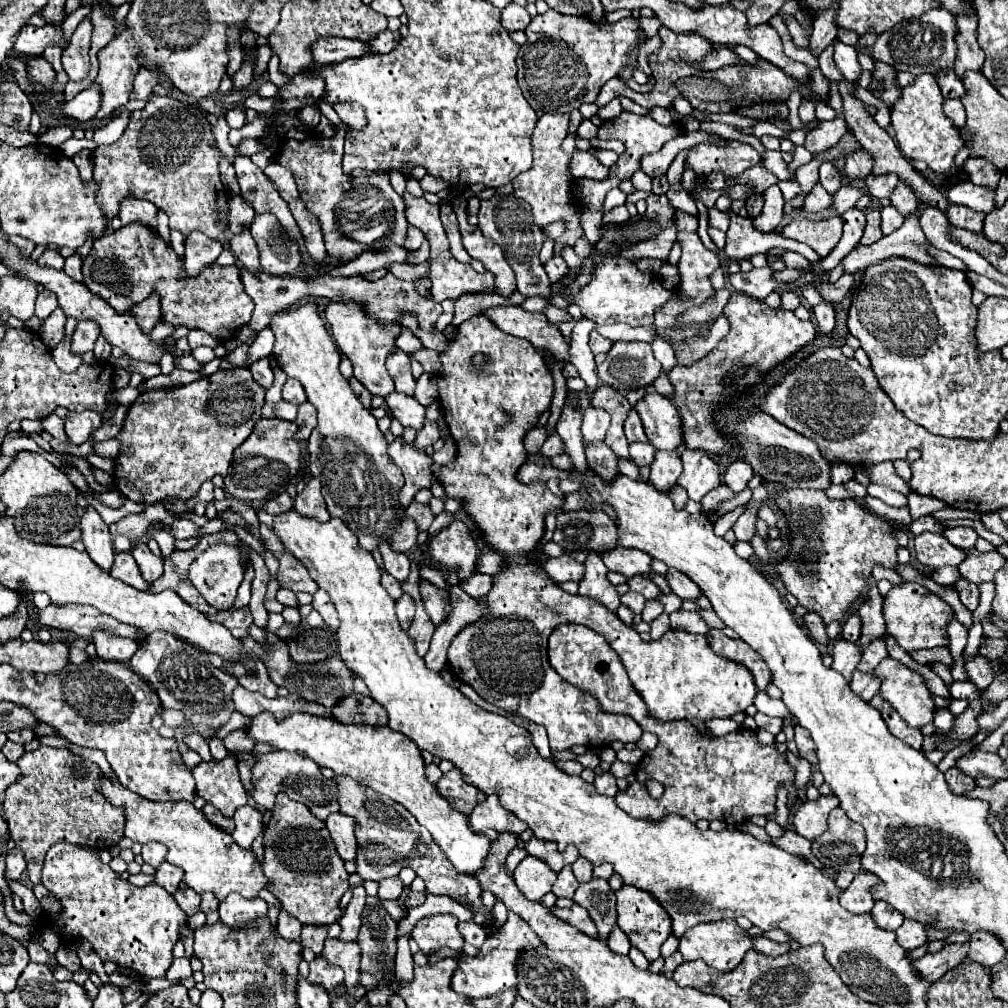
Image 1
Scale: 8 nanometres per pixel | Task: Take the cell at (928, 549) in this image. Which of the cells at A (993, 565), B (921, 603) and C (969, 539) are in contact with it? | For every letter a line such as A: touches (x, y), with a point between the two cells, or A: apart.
A: touches (962, 560)
B: apart
C: touches (953, 543)

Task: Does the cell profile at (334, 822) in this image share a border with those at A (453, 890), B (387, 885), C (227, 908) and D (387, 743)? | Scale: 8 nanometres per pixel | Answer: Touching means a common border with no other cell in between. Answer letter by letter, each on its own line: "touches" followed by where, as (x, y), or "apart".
A: touches (354, 830)
B: apart
C: apart
D: apart

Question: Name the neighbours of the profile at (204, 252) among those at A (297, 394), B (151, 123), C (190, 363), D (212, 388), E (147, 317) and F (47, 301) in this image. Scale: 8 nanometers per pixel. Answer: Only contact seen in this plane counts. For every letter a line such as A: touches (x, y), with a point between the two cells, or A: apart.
A: apart
B: touches (204, 234)
C: apart
D: apart
E: apart
F: apart

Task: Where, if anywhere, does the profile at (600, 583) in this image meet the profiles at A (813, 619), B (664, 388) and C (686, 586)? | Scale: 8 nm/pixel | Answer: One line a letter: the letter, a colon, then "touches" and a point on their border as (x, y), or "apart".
A: apart
B: apart
C: apart

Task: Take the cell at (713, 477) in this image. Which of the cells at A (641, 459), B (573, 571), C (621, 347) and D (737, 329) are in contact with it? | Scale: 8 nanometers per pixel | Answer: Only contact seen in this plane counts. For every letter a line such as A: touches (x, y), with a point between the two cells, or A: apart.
A: apart
B: apart
C: apart
D: touches (701, 450)

